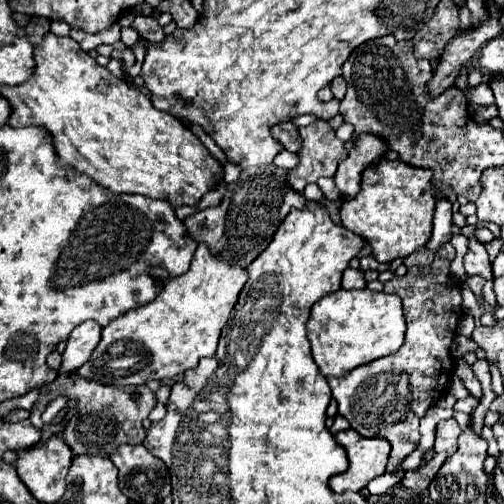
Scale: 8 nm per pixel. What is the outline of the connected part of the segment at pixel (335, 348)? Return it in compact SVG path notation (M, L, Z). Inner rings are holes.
M339 289L321 297L313 307L307 321L307 337L311 341L311 353L319 371L329 375L343 375L359 365L371 363L379 357L393 355L405 335L405 317L401 299L395 293L383 291L345 291Z

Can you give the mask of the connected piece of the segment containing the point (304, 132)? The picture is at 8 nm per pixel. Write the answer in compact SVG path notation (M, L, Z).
M323 119L299 127L297 133L301 139L301 149L297 153L299 165L289 171L289 185L303 193L307 183L313 183L319 177L333 177L339 161L347 157L347 149Z

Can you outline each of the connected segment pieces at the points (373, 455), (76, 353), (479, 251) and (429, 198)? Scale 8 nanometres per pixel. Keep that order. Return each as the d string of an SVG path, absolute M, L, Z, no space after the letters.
M347 429L335 435L335 441L347 451L349 469L331 477L329 485L333 491L363 491L365 485L385 473L389 443L383 437L361 437L357 431Z
M85 321L77 329L73 329L71 337L67 339L67 347L63 351L63 365L58 370L58 375L77 371L95 351L101 339L101 327L95 321Z
M471 237L469 249L467 249L463 261L465 261L465 273L467 275L481 275L483 279L491 279L493 277L489 255L487 255L483 243L479 243L477 239Z
M381 159L377 167L363 173L361 191L341 207L341 223L351 233L363 237L379 263L389 263L397 257L407 257L427 245L431 239L431 219L437 203L433 171L407 165L403 161Z

